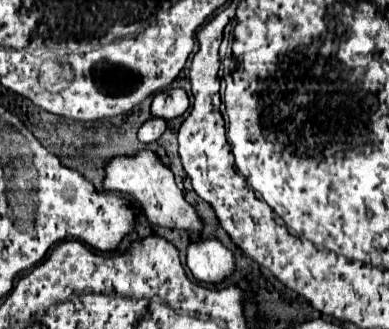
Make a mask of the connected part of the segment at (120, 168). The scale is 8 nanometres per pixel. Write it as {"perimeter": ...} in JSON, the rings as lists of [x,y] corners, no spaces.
{"perimeter":[[[140,150],[134,156],[114,156],[104,166],[104,190],[124,192],[136,198],[142,214],[148,218],[152,226],[162,226],[170,230],[186,230],[186,232],[202,232],[204,220],[198,216],[196,208],[186,202],[184,192],[176,186],[172,170],[152,152]]]}

